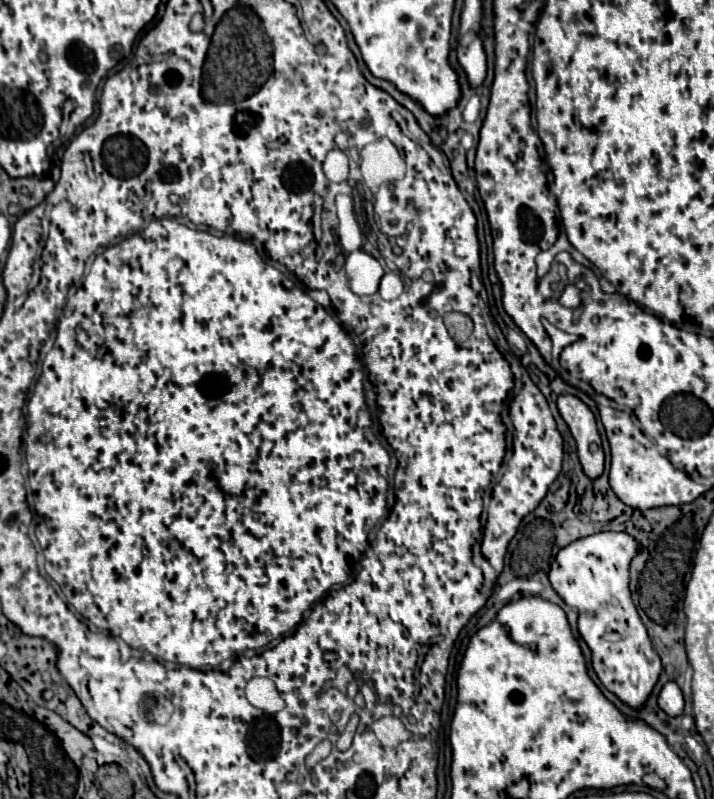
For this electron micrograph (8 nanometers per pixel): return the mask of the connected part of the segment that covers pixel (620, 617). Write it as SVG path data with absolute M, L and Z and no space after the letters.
M599 532L561 548L549 570L553 590L579 614L579 632L591 648L591 662L599 680L633 708L647 700L663 670L629 592L629 564L637 556L637 548L637 540L629 534Z

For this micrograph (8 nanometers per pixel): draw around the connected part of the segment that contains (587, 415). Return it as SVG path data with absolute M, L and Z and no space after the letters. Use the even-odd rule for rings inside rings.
M559 396L557 400L559 414L567 422L575 442L577 442L577 456L581 462L583 472L595 480L603 474L603 448L601 436L597 432L597 422L593 412L575 396Z

